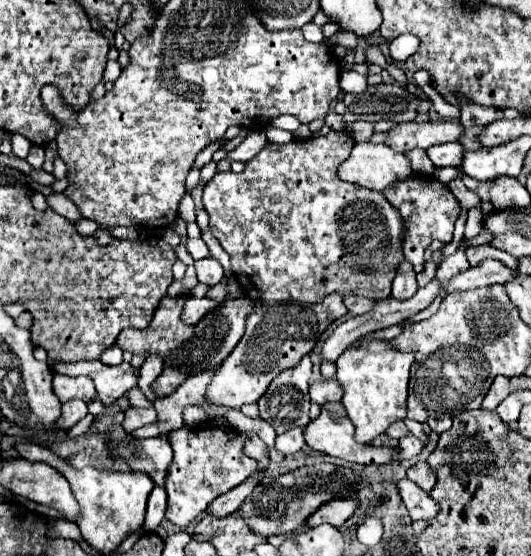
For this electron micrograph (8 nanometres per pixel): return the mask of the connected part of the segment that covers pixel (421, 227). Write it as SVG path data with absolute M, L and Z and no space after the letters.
M412 175L406 181L398 181L396 185L388 187L382 191L384 197L400 211L400 215L406 221L406 233L404 233L404 255L406 261L410 261L414 265L414 271L420 273L424 271L424 251L428 249L428 245L432 241L440 241L440 243L450 243L452 241L452 231L454 231L454 223L460 215L460 205L456 201L456 197L438 181L432 179L432 175Z

